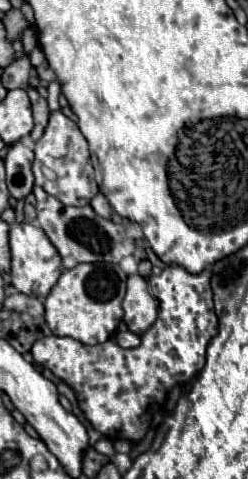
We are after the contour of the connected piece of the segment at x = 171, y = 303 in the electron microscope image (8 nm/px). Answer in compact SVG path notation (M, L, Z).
M167 266L159 276L151 276L147 282L149 282L149 292L159 300L159 316L155 324L141 336L139 348L125 350L113 340L87 346L73 338L47 336L33 344L31 348L33 360L43 368L49 368L59 380L67 382L73 390L79 392L79 406L97 432L101 432L111 440L127 438L131 442L139 442L145 436L153 414L165 402L169 390L175 384L189 382L205 366L207 346L213 340L213 336L217 336L217 326L219 326L213 310L213 294L211 294L209 278L211 278L209 270L191 274L181 266Z

